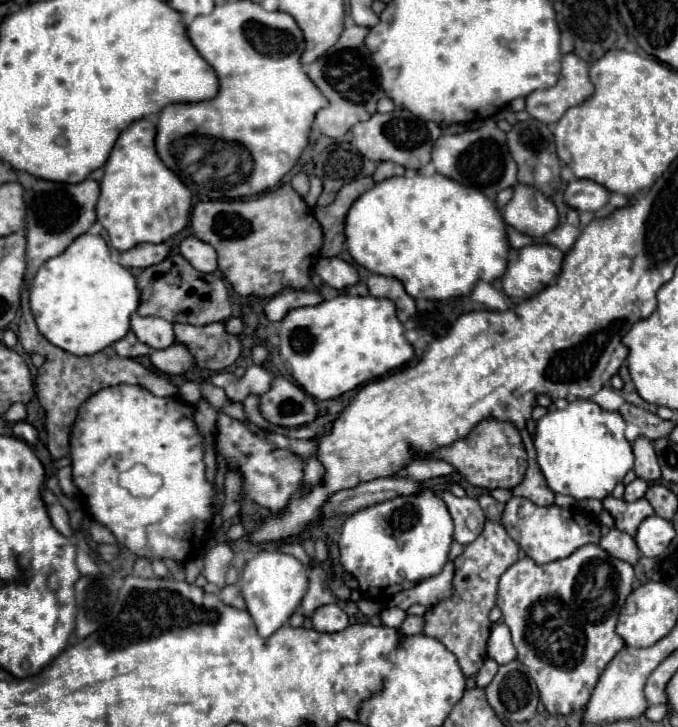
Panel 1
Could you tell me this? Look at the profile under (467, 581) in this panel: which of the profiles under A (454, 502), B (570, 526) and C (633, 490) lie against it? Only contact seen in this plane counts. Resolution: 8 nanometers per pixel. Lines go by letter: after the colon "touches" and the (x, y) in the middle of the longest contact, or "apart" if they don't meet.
A: touches (478, 535)
B: touches (511, 537)
C: apart

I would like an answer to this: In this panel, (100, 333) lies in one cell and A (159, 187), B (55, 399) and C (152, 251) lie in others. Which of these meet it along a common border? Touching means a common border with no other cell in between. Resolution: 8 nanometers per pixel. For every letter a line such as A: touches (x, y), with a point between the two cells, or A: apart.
A: touches (107, 241)
B: touches (53, 343)
C: touches (123, 265)

